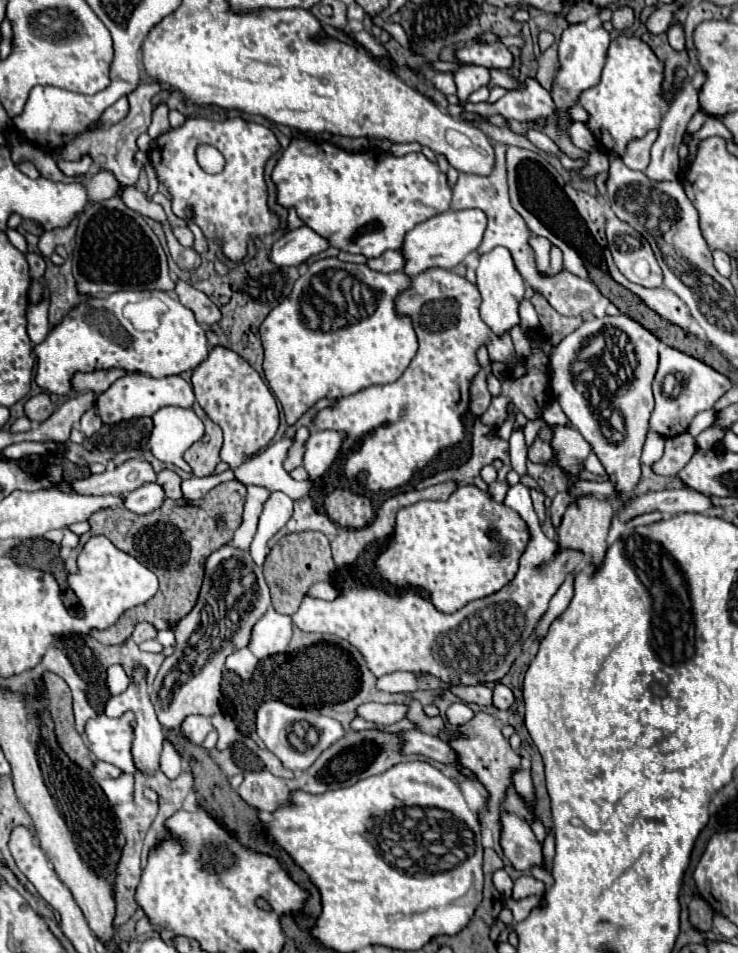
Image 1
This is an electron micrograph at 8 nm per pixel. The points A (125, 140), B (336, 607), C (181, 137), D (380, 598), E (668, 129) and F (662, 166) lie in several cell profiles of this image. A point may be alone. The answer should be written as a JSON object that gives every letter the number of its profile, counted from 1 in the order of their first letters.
{"A":1,"B":2,"C":3,"D":2,"E":4,"F":4}

